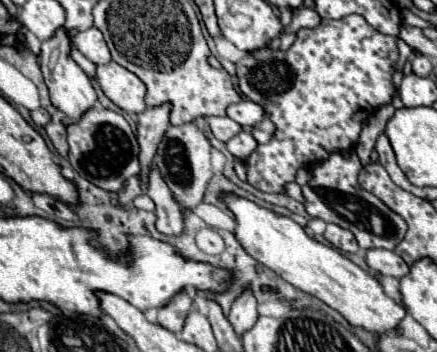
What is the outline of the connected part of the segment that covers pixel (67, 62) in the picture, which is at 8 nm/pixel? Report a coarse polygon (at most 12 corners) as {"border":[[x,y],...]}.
{"border":[[64,26],[42,44],[40,68],[50,100],[78,120],[96,104],[84,70],[72,60]]}

